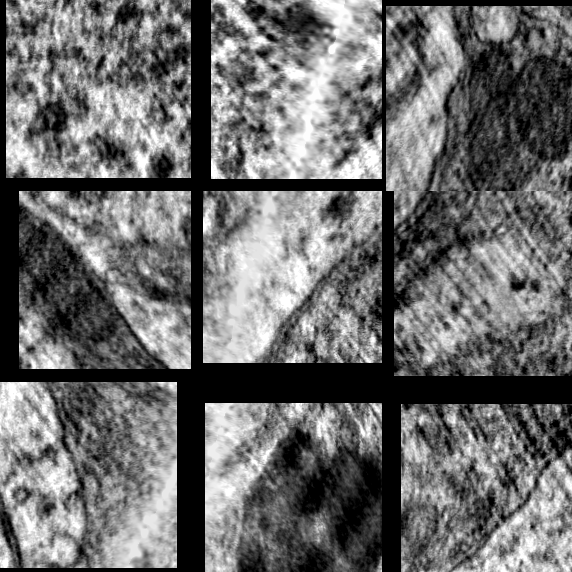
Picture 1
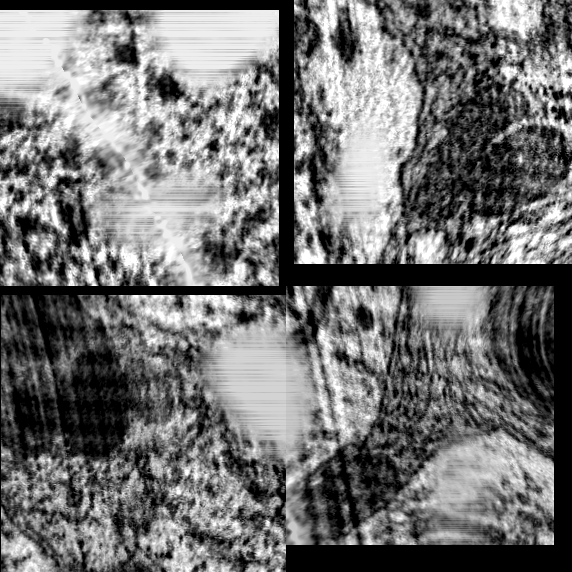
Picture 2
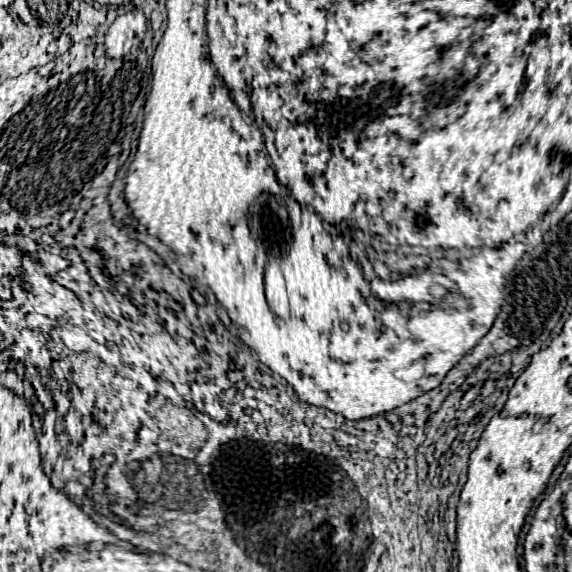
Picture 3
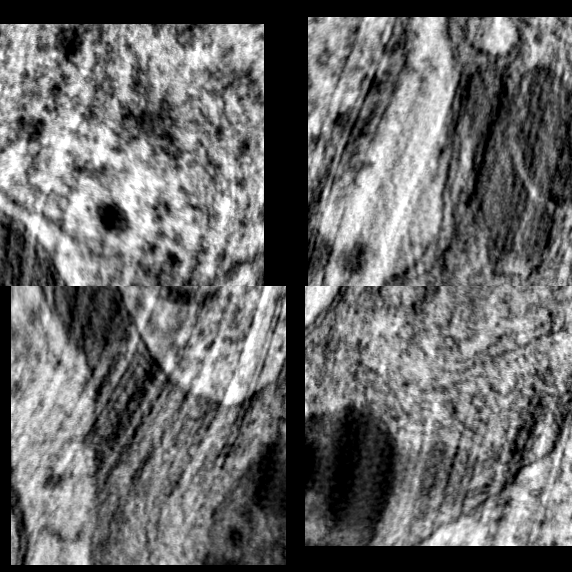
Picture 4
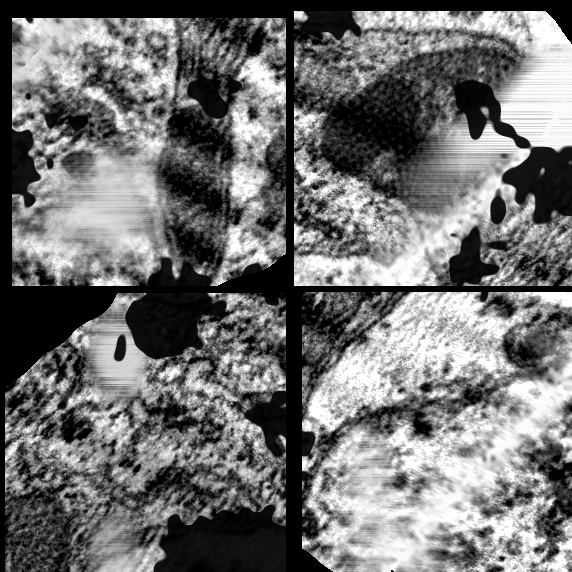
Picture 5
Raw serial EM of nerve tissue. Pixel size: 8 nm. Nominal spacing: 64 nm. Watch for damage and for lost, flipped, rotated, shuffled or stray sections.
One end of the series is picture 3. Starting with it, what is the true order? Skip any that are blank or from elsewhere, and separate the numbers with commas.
3, 5, 4, 2, 1

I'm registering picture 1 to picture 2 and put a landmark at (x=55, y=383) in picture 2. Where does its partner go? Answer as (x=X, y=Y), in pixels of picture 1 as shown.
(x=322, y=527)

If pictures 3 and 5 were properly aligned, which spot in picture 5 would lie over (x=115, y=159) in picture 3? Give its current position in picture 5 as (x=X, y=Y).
(x=376, y=300)

